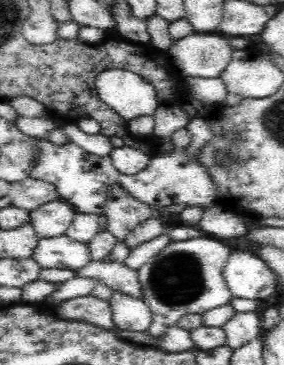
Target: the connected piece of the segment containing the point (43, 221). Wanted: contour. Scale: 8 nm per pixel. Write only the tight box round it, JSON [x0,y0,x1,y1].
[30,199,75,238]

